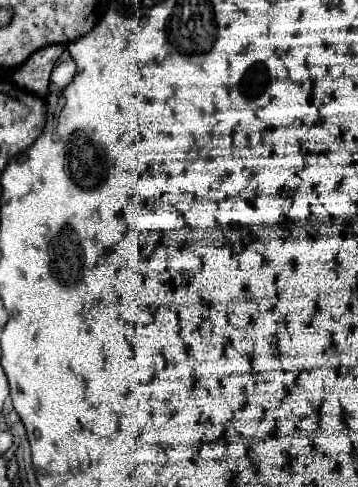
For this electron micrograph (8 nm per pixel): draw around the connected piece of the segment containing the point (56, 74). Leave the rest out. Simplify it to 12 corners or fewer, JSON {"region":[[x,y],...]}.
{"region":[[72,59],[54,67],[52,87],[66,89],[76,73]]}

